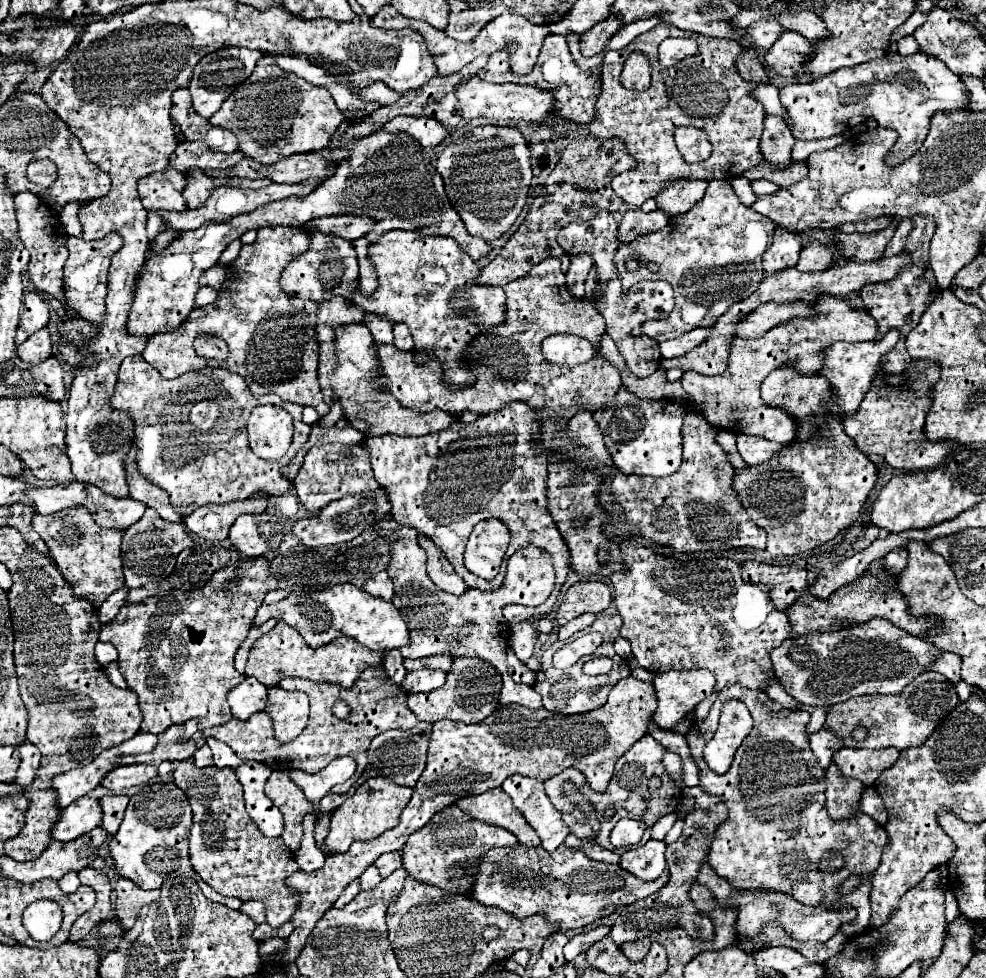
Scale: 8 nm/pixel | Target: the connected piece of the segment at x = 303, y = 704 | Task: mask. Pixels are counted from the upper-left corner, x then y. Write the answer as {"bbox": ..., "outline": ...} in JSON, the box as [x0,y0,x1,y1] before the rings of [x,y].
{"bbox":[268,688,308,741],"outline":[[[268,688],[268,706],[274,720],[274,736],[278,741],[292,741],[308,722],[308,696],[304,692],[286,692]]]}

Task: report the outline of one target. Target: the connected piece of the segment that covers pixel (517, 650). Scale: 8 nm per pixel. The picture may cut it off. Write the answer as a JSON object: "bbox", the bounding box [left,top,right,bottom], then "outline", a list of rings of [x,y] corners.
{"bbox":[508,622,538,662],"outline":[[[526,622],[510,626],[510,640],[508,640],[508,644],[514,650],[514,654],[518,654],[518,658],[522,662],[526,662],[532,656],[536,638],[538,638],[538,632],[534,630],[534,626],[530,626]]]}

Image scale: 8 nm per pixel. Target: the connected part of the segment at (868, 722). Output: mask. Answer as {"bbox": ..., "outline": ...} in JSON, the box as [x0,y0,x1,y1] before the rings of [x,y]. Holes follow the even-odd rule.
{"bbox":[826,672,958,750],"outline":[[[924,672],[914,682],[910,682],[898,696],[860,696],[850,698],[840,704],[828,706],[826,714],[826,730],[838,734],[844,742],[844,746],[858,746],[858,748],[886,748],[894,746],[898,750],[910,748],[910,746],[922,746],[928,734],[944,720],[944,716],[956,706],[958,696],[954,690],[954,684],[948,682],[938,672]],[[856,724],[864,724],[868,728],[868,738],[864,742],[856,742],[850,732]]]}

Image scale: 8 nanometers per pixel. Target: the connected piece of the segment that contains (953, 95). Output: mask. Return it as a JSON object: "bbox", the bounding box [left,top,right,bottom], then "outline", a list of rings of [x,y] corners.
{"bbox":[780,52,970,164],"outline":[[[894,52],[854,68],[840,68],[816,82],[788,84],[780,90],[780,100],[790,114],[794,124],[792,134],[798,140],[834,136],[844,132],[844,128],[852,128],[870,118],[874,118],[878,126],[896,130],[898,142],[888,154],[890,164],[904,162],[922,146],[932,114],[966,110],[970,102],[964,80],[944,66],[944,62],[924,52],[912,56]]]}

